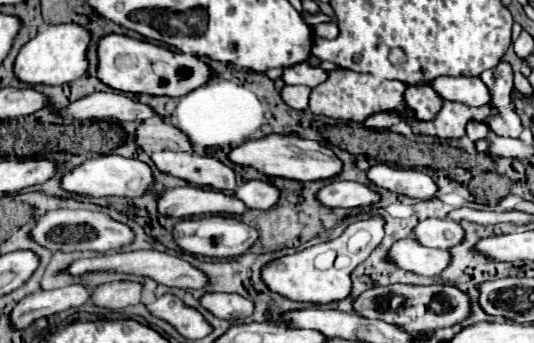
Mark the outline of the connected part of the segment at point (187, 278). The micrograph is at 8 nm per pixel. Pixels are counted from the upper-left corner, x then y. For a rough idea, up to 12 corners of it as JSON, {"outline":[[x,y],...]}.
{"outline":[[160,251],[78,259],[72,275],[122,271],[168,287],[204,289],[210,277]]}

